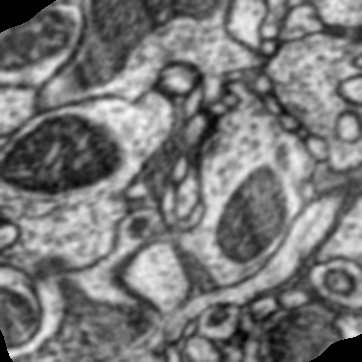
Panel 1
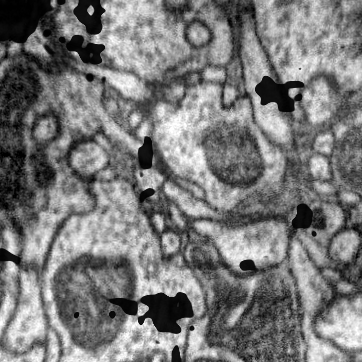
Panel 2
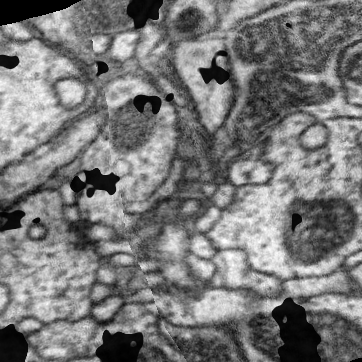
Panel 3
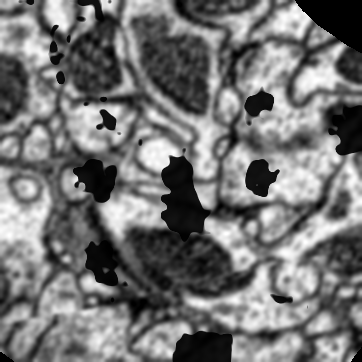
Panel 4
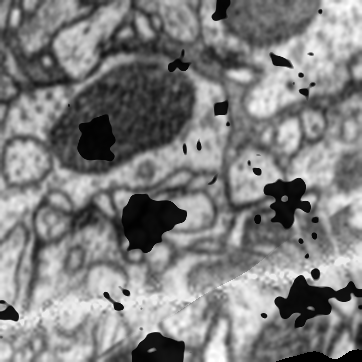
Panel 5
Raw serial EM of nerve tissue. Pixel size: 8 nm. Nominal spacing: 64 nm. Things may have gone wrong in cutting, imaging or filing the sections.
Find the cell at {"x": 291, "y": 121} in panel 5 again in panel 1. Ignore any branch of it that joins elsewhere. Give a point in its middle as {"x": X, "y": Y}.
{"x": 261, "y": 309}

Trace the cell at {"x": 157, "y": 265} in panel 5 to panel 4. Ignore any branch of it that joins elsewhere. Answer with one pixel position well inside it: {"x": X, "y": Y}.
{"x": 94, "y": 58}

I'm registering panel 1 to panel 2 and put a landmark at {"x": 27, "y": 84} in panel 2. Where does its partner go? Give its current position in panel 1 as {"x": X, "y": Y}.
{"x": 215, "y": 11}

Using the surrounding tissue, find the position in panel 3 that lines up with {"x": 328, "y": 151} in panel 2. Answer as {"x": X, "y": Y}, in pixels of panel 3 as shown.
{"x": 110, "y": 35}

